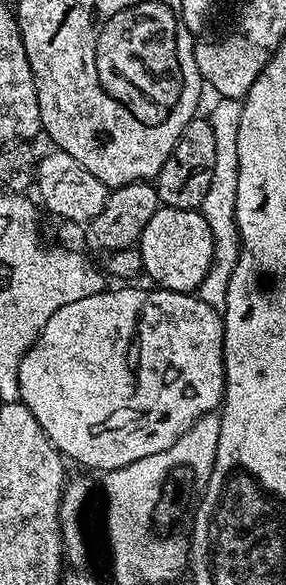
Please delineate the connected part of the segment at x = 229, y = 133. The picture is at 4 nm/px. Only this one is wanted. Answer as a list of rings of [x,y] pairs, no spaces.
[[[223,97],[214,100],[213,110],[207,113],[211,123],[211,131],[215,135],[215,171],[211,171],[211,187],[207,187],[207,195],[203,195],[200,213],[207,219],[213,232],[213,262],[203,279],[199,290],[202,301],[212,308],[221,305],[221,293],[227,294],[225,277],[231,279],[229,265],[235,265],[233,260],[233,226],[235,219],[235,191],[239,187],[239,155],[237,140],[239,139],[239,119],[243,115],[243,104],[238,98]]]

